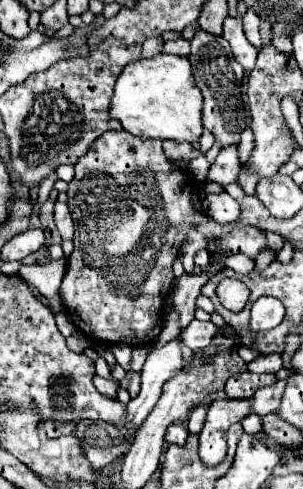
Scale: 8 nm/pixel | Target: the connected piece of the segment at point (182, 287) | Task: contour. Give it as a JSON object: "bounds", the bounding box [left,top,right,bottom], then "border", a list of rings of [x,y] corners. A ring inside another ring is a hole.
{"bounds":[173,271,205,331],"border":[[[205,271],[199,275],[183,275],[181,279],[175,279],[173,283],[173,311],[179,315],[179,329],[183,331],[191,321],[195,313],[195,299],[203,287],[201,281],[205,281]]]}

